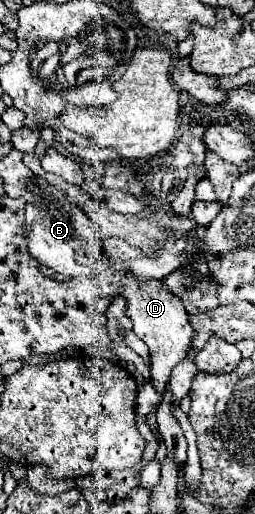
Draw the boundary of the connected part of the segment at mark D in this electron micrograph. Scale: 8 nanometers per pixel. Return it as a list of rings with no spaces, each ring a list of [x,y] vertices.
[[[125,270],[123,298],[127,300],[125,312],[133,320],[133,332],[137,334],[137,338],[141,338],[147,344],[149,354],[151,354],[151,382],[153,382],[155,390],[161,392],[169,384],[169,374],[171,374],[173,366],[177,366],[177,362],[187,358],[189,342],[193,342],[195,330],[189,324],[189,316],[185,312],[181,298],[173,296],[165,288],[163,280],[155,280],[155,278],[137,280],[137,276],[133,276],[133,274],[129,274],[129,270]]]

